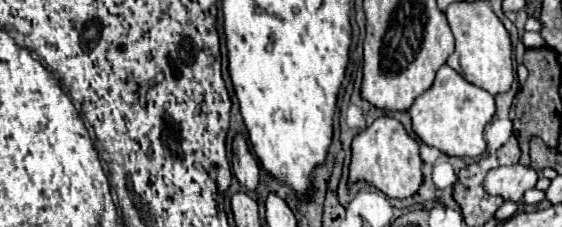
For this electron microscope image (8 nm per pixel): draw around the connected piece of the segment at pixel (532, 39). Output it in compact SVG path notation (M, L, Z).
M524 32L524 36L522 36L522 42L524 42L524 46L526 46L528 50L538 50L538 48L546 46L544 38L542 38L538 32Z

